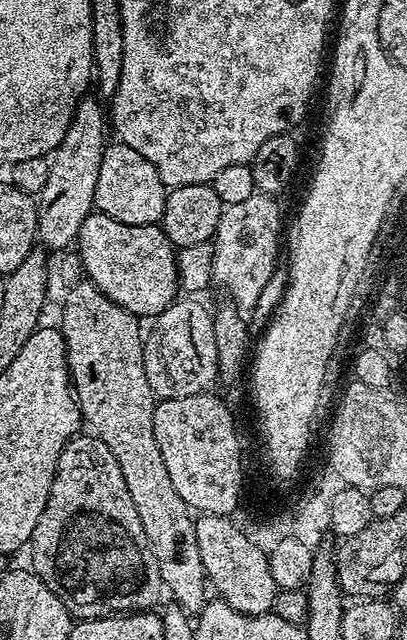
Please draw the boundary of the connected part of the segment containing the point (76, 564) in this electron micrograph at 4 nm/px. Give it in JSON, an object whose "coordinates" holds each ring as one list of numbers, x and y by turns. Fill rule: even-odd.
{"coordinates":[[77,434,61,450,54,482,50,486,50,498,46,498,42,518,38,518,38,526,34,526,31,548,31,571,58,594,58,602,66,606,73,621,146,612,157,607,160,592,162,596,158,562,154,562,154,554,150,554,142,518,138,518,130,490,126,490,126,478,122,478,122,469,114,454,110,454,110,446,97,436]]}

